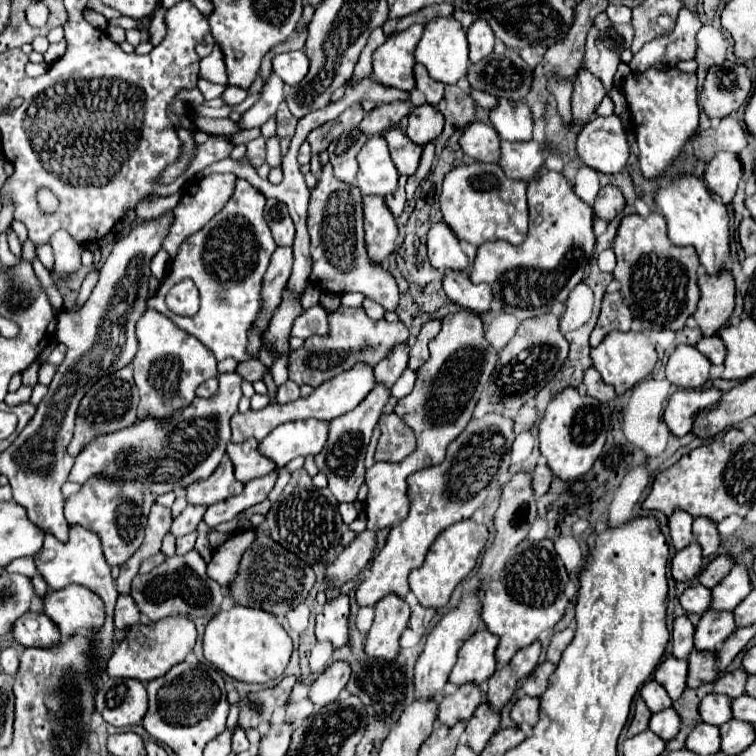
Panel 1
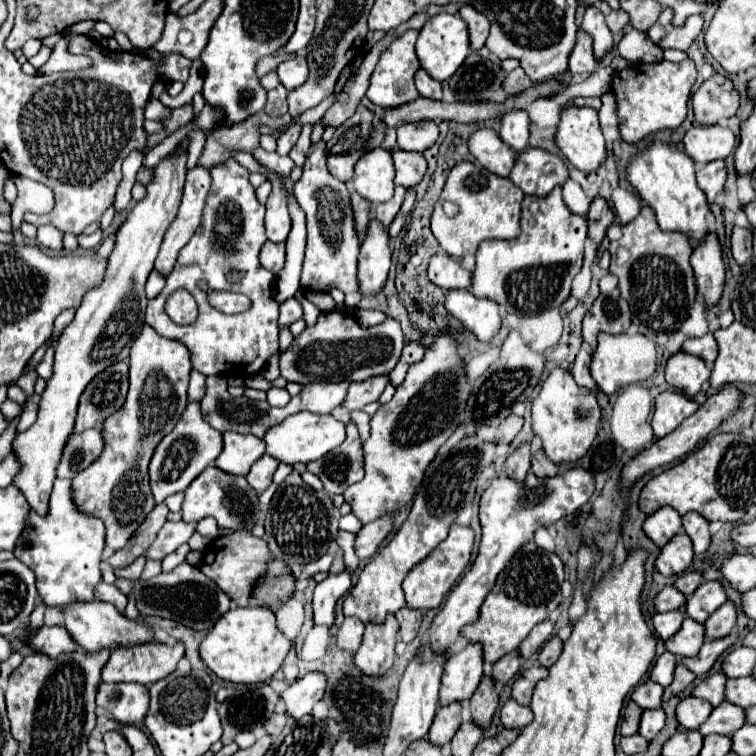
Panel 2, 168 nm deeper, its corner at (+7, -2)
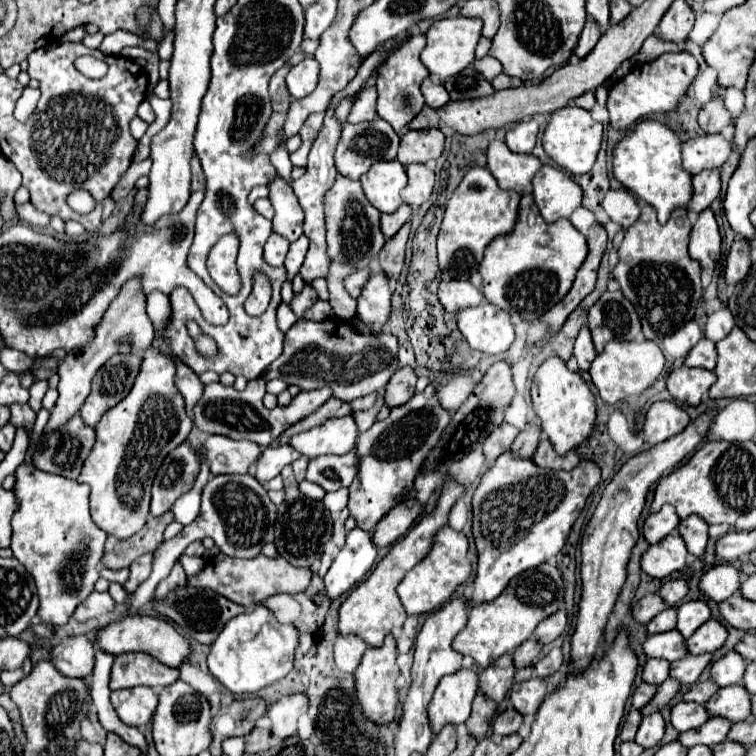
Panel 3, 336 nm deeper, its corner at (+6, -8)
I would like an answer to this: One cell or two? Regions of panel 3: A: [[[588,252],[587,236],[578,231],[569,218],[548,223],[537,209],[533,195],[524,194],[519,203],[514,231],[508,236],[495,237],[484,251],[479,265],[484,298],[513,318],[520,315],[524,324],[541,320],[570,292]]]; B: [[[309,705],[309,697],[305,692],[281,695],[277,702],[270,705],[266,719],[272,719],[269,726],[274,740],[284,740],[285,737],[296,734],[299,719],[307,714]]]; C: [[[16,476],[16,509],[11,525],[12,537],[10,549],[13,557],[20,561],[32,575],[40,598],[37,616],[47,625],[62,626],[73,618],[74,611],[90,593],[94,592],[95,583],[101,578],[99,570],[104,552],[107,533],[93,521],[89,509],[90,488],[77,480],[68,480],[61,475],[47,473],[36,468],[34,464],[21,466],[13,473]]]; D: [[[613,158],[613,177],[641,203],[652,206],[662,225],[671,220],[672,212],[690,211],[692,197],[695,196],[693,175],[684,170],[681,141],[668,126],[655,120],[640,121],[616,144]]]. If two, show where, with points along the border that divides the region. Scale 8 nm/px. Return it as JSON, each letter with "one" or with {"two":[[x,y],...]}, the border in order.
{"A":"one","B":"one","C":"one","D":"one"}

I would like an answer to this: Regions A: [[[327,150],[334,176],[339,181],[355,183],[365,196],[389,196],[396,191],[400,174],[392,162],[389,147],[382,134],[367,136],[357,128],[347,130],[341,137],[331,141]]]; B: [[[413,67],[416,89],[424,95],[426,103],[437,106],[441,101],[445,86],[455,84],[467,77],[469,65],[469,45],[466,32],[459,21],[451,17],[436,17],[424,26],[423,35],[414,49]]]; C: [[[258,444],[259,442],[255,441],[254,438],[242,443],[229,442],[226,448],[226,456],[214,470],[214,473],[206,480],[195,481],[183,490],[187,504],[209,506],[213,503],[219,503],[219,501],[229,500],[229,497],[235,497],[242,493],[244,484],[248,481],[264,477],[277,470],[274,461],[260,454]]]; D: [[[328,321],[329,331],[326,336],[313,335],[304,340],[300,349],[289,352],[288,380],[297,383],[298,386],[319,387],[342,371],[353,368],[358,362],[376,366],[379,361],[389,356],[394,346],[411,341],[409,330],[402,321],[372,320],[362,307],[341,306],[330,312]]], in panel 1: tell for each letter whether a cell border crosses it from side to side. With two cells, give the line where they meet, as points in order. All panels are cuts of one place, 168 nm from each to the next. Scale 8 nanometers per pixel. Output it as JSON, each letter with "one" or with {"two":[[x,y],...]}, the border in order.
{"A":{"two":[[369,136],[356,155],[358,167],[354,182]]},"B":{"two":[[415,64],[420,63],[432,78],[441,81],[445,85]]},"C":{"two":[[226,456],[231,460],[235,477],[243,484]]},"D":"one"}

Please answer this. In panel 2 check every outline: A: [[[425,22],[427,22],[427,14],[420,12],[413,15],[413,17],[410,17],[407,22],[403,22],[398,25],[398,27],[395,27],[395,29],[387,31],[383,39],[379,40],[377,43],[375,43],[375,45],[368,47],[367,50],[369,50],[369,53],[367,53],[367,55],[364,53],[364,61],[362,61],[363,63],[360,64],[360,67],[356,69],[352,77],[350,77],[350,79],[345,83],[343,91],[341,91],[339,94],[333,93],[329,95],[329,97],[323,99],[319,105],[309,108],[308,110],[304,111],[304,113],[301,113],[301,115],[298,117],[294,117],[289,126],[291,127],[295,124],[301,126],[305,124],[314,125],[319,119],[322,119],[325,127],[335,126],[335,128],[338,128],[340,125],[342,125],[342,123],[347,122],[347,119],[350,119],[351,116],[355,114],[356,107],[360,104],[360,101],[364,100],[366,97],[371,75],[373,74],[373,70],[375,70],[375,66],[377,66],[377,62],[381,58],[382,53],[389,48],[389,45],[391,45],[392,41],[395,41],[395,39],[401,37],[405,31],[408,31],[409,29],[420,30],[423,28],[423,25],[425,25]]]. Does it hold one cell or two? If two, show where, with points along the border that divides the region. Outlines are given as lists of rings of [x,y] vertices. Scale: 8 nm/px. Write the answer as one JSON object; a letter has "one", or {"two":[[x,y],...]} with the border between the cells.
{"A":{"two":[[338,94],[326,109],[323,118]]}}

